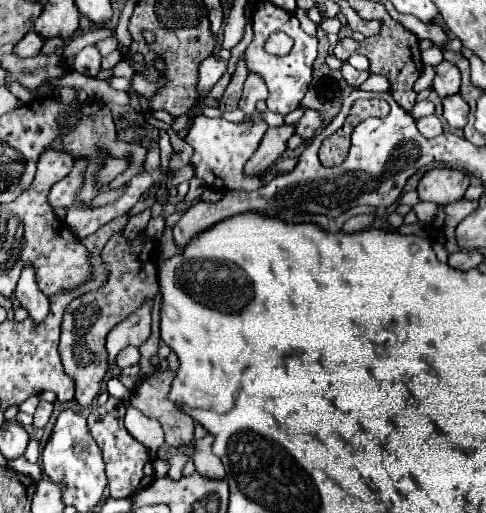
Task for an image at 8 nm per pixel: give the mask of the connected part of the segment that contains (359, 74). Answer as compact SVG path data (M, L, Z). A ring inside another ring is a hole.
M344 62L344 66L342 66L342 76L344 76L344 80L350 84L350 86L360 86L368 76L370 76L370 72L364 72L364 70L356 70L356 68L352 68L348 62Z

